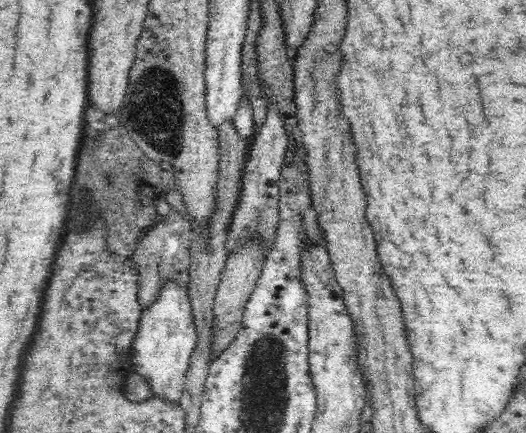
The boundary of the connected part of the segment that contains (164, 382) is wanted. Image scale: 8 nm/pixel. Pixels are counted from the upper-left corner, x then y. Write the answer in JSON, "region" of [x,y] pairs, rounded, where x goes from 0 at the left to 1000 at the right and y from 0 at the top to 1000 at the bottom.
{"region":[[[316,647],[300,691],[268,718],[262,764],[253,783],[247,836],[289,891],[293,921],[316,921],[338,933],[352,891],[359,834],[373,804],[376,767],[365,723],[359,672],[335,647]]]}

